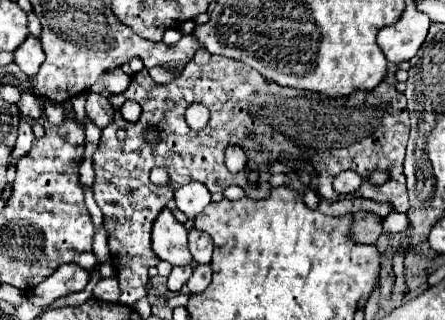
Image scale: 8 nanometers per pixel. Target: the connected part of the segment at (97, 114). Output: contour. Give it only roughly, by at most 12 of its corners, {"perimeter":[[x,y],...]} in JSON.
{"perimeter":[[87,95],[85,113],[99,129],[113,121],[107,97]]}

